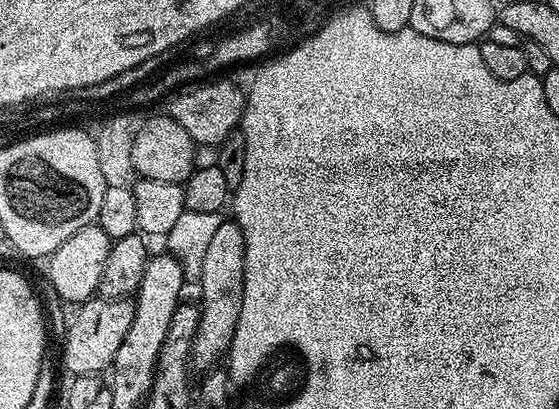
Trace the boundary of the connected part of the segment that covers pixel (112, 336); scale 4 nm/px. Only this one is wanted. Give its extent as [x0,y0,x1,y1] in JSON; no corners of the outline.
[64,295,135,374]

